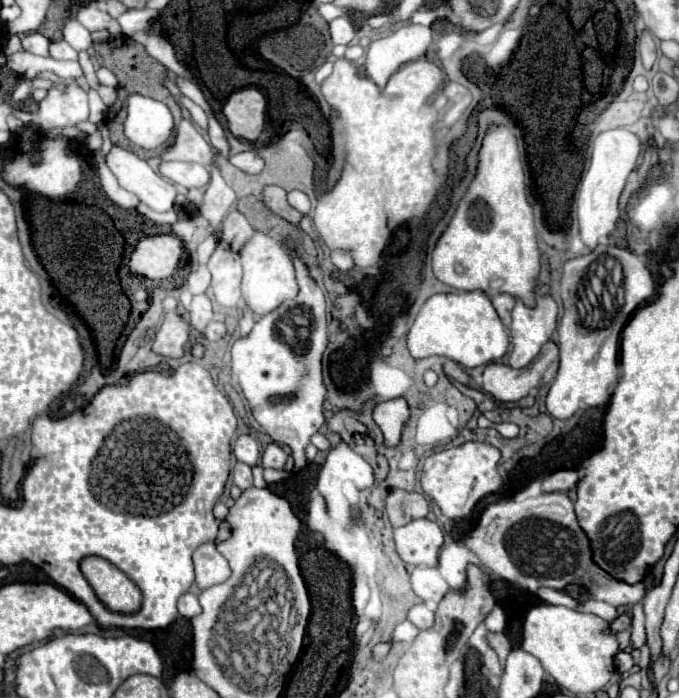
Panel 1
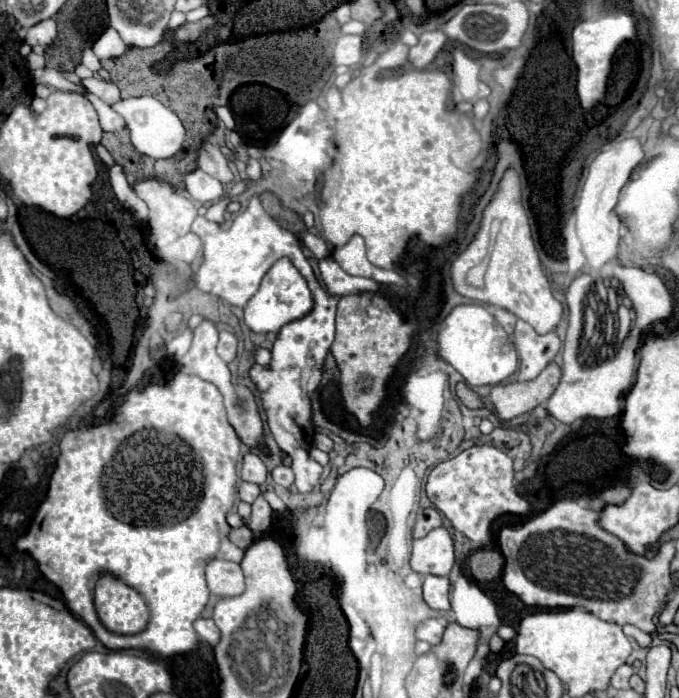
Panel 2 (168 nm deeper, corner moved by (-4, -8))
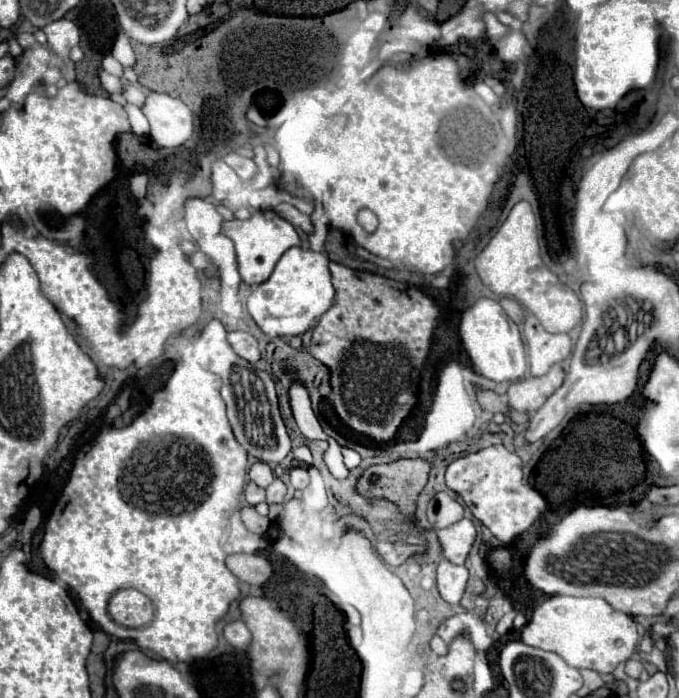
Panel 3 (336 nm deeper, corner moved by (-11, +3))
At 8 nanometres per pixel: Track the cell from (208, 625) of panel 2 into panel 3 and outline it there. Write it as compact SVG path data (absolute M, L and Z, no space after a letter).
M235 620L235 622L225 624L223 636L225 636L225 640L227 640L233 648L237 648L237 650L245 650L245 646L247 646L249 640L251 640L251 632L247 630L247 626L245 626L241 620Z

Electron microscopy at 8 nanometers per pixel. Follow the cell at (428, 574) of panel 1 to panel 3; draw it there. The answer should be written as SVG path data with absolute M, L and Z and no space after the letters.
M443 560L437 566L437 588L439 588L441 598L449 604L459 604L465 584L467 584L467 576L469 572L465 566L455 566Z

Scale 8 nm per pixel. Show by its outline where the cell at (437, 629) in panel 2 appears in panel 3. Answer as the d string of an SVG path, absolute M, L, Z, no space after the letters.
M451 616L451 618L447 618L445 622L441 622L441 626L437 628L437 634L449 644L455 636L467 634L467 628L465 628L465 624L463 624L457 616Z

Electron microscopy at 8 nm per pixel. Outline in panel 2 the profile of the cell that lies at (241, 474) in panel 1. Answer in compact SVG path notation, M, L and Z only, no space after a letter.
M242 483L240 489L238 489L238 495L240 495L242 501L254 503L254 499L260 495L260 487L254 485L254 483Z

